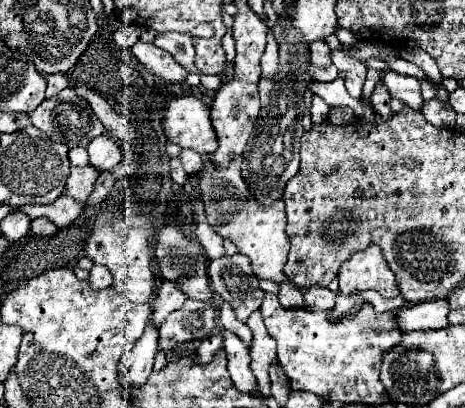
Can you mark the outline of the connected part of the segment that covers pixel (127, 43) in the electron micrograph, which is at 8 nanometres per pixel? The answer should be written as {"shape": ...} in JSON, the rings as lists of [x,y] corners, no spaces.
{"shape":[[[123,24],[123,26],[114,32],[115,42],[121,48],[132,48],[139,40],[142,28],[139,26],[131,26],[131,24]]]}

